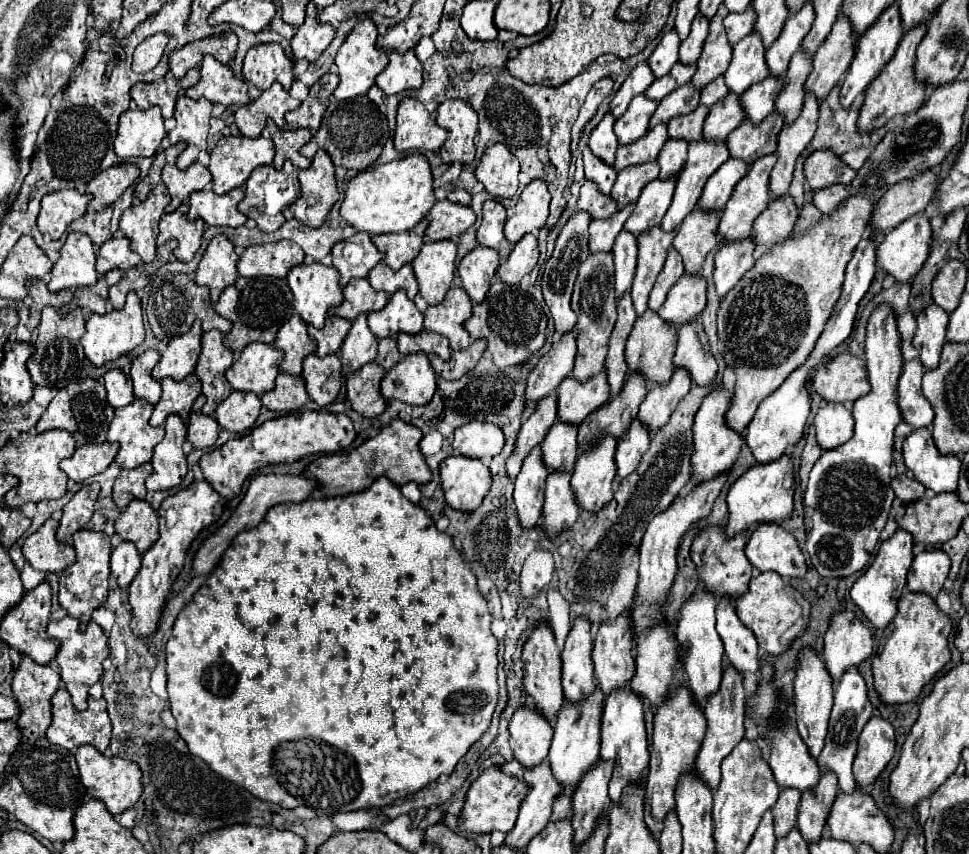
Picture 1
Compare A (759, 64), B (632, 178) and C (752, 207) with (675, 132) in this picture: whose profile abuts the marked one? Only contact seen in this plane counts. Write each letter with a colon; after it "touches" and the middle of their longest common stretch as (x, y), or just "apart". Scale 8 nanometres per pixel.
A: apart
B: apart
C: apart

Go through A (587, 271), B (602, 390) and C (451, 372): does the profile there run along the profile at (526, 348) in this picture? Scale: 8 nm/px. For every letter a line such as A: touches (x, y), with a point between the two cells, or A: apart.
A: apart
B: apart
C: touches (485, 340)

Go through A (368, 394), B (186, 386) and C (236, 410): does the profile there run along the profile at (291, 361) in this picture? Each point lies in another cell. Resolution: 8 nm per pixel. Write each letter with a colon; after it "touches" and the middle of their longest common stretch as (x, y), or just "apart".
A: apart
B: apart
C: apart

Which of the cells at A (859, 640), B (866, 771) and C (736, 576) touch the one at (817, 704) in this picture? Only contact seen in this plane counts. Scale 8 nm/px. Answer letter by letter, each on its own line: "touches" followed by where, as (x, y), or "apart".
A: touches (828, 671)
B: apart
C: apart

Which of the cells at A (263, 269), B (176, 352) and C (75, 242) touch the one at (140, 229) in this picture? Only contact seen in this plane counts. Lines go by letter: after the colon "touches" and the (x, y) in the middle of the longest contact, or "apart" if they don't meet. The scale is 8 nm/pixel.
A: apart
B: apart
C: apart

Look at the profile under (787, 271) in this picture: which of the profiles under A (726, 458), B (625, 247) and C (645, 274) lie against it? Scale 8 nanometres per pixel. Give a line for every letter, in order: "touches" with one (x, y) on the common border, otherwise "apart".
A: touches (726, 420)
B: apart
C: apart

